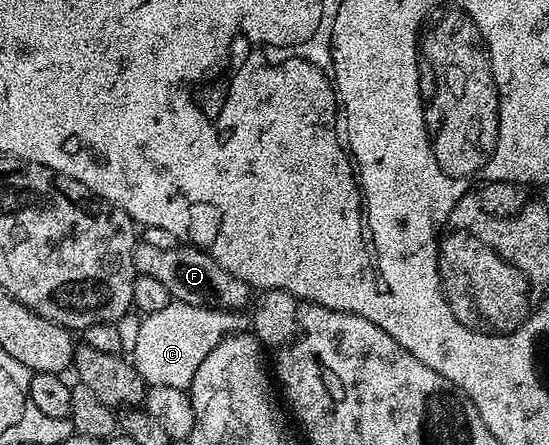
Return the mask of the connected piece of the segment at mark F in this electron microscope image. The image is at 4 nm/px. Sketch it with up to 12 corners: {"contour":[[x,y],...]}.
{"contour":[[191,246],[134,250],[139,275],[173,300],[240,308],[250,289]]}

